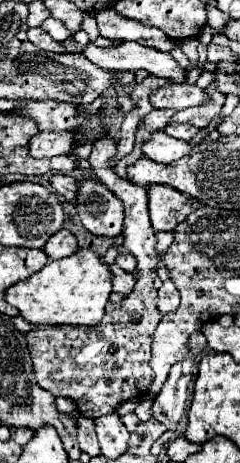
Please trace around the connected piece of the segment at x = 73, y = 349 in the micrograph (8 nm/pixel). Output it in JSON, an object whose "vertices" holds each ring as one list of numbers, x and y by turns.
{"vertices":[[106,135,102,139,98,139,94,143,92,155,90,155,90,165,94,169,94,175,106,183,106,187,124,203,124,227,122,227,122,237,124,237,124,247,136,257,138,261,138,281,136,287,132,291,130,297,126,297,120,303,108,303,104,319,94,325,94,327,34,327,24,335,28,341,28,351,32,355,32,363,34,363,34,373,38,379,38,385,46,391,50,391,52,395,60,395,60,397,70,397,80,415,96,419,108,413,114,413,116,407,122,401,128,399,140,399,142,395,146,395,148,385,154,377,152,367,148,365,150,361,150,343,152,343,152,335,154,329,158,325,158,319,162,319,162,313,158,311,158,293,152,285,154,277,156,277,156,265,158,265,158,253,154,249,156,245,156,237,150,225,150,217,148,217,148,197,146,197,146,187,138,187,134,183,130,183,126,177,118,177,114,167,110,167,110,159,116,157,116,143]]}

